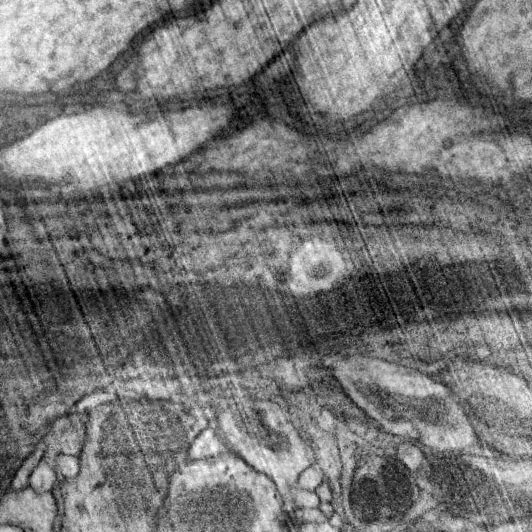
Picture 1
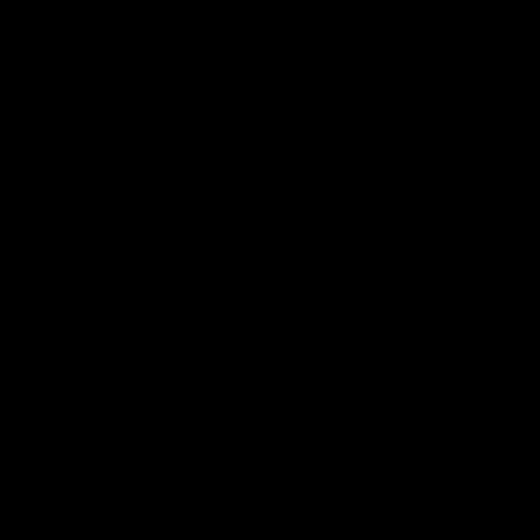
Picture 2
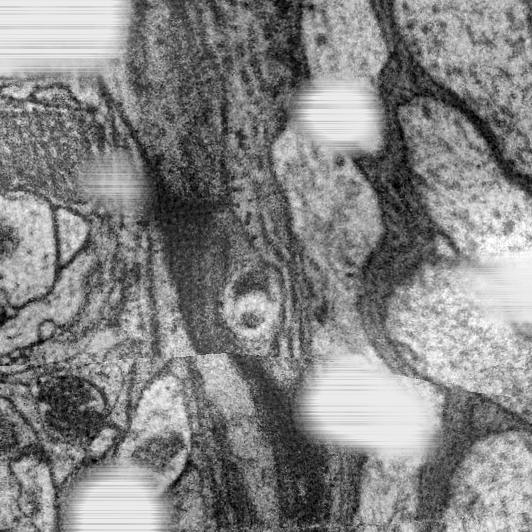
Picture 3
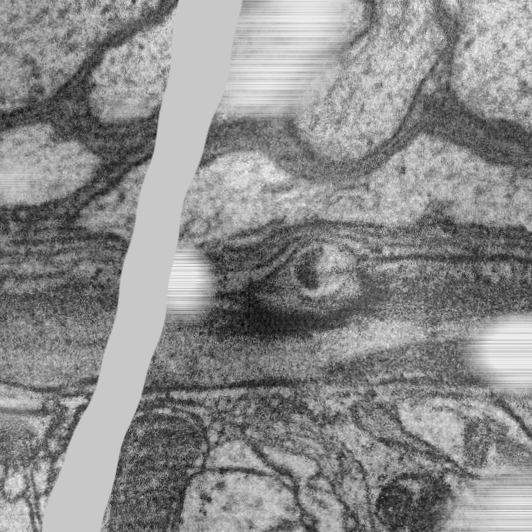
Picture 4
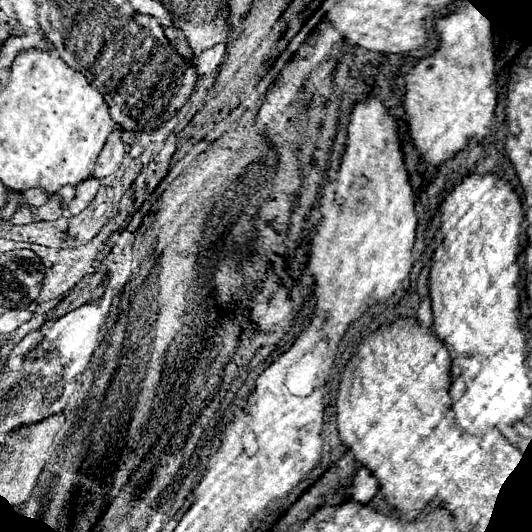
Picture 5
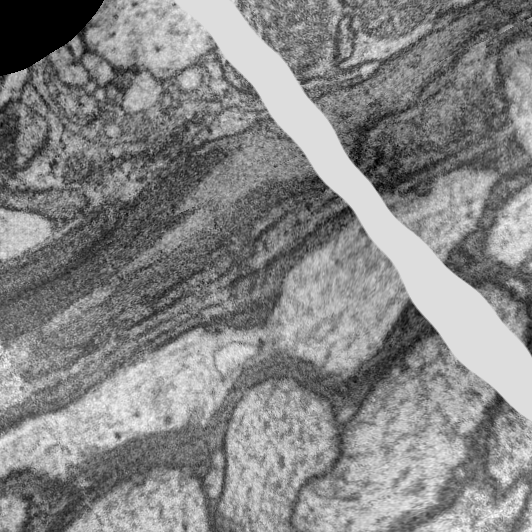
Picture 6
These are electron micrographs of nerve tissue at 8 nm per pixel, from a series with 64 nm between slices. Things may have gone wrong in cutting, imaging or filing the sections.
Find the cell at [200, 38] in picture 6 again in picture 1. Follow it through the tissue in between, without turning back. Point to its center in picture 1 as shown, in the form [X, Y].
[216, 508]

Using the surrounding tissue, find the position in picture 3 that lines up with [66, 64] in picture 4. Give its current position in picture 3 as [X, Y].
[434, 63]

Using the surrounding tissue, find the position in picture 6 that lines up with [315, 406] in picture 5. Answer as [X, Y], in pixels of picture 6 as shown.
[225, 393]

